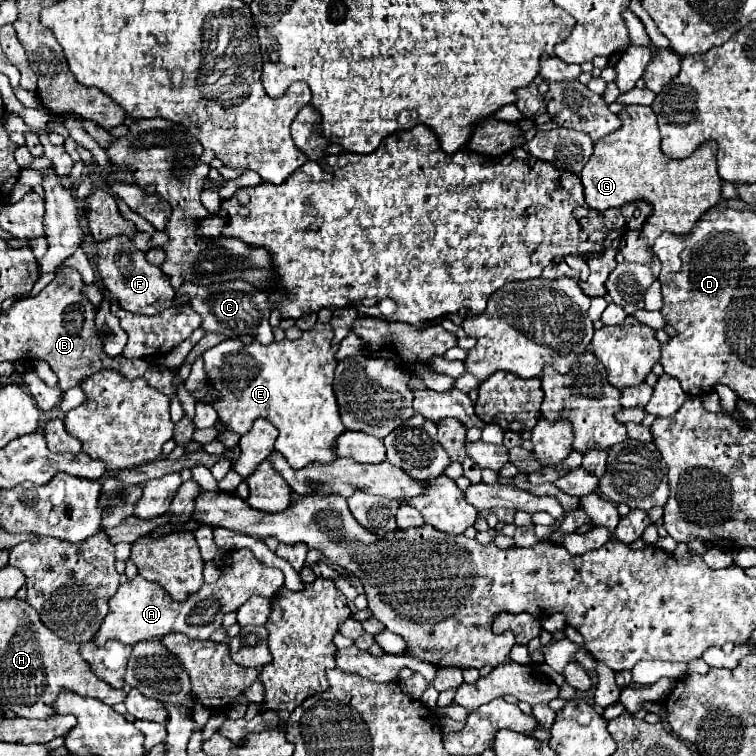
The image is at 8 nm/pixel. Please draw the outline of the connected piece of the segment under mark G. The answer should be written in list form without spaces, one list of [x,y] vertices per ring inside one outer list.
[[[626,105],[618,117],[622,127],[594,143],[594,153],[580,173],[586,203],[592,209],[606,211],[636,199],[650,201],[654,211],[658,211],[658,219],[652,219],[652,231],[646,231],[646,245],[650,245],[662,231],[688,233],[700,215],[720,201],[722,181],[716,169],[716,141],[704,141],[684,161],[672,161],[662,155],[652,107]]]

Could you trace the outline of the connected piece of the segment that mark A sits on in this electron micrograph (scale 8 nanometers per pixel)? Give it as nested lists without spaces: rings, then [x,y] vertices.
[[[240,549],[230,553],[230,563],[222,569],[222,575],[216,583],[204,583],[196,595],[178,603],[154,581],[146,581],[140,575],[122,583],[116,595],[108,601],[108,615],[104,617],[98,633],[94,635],[96,645],[104,645],[108,639],[116,639],[128,645],[136,645],[140,641],[164,637],[168,633],[182,633],[190,639],[206,641],[210,635],[222,627],[222,617],[230,611],[236,611],[248,597],[272,597],[284,585],[284,573],[280,569],[272,569],[262,565],[250,549]]]

